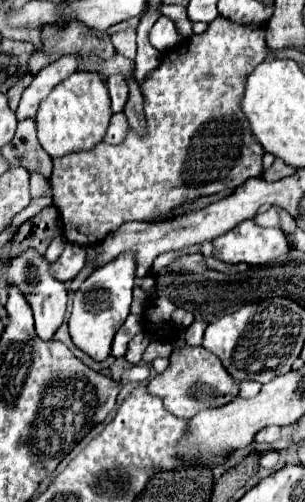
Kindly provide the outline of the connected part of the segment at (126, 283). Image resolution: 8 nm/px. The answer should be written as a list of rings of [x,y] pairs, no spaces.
[[[124,252],[112,262],[100,266],[96,272],[92,272],[78,292],[74,294],[74,306],[70,314],[70,336],[76,348],[80,348],[90,358],[102,362],[110,356],[112,338],[118,332],[118,328],[124,324],[126,316],[130,314],[130,302],[132,302],[132,288],[136,278],[136,260],[132,252]]]

